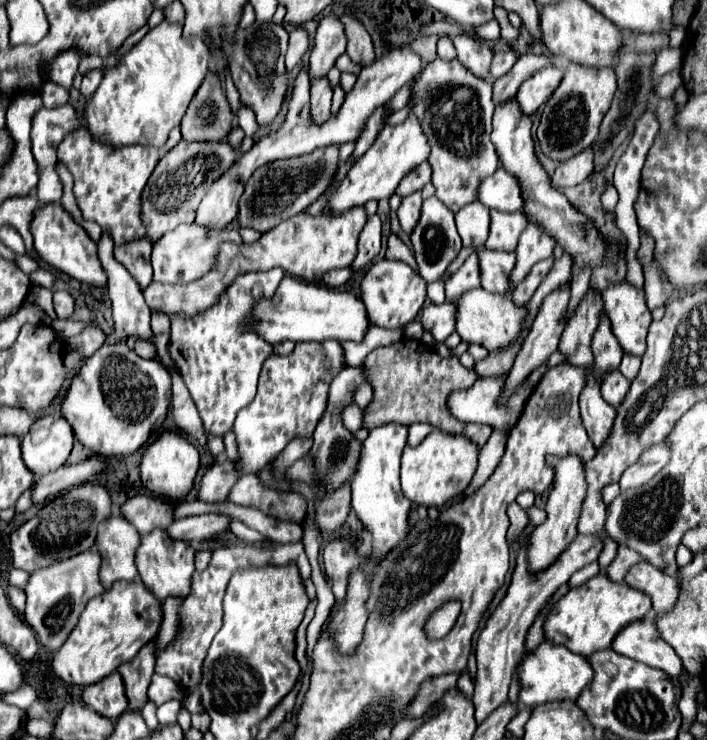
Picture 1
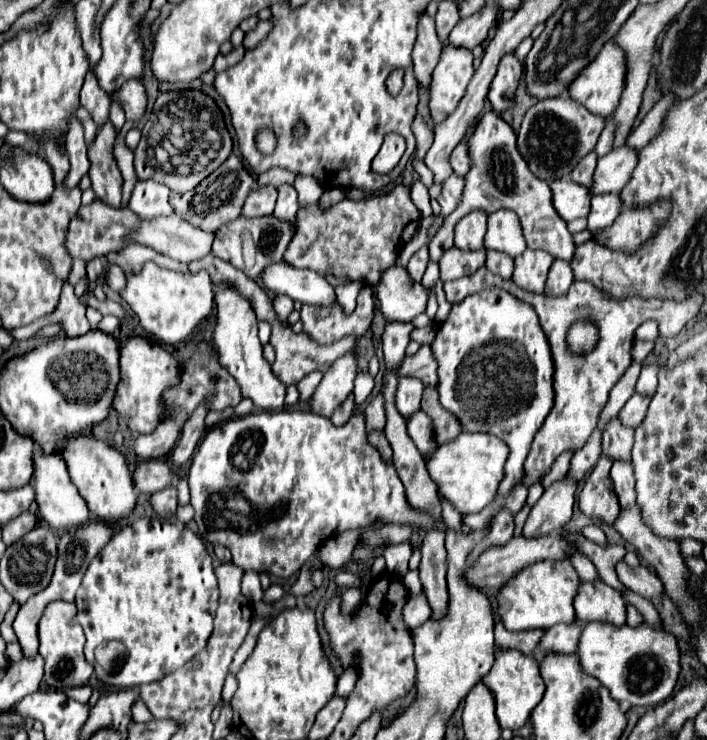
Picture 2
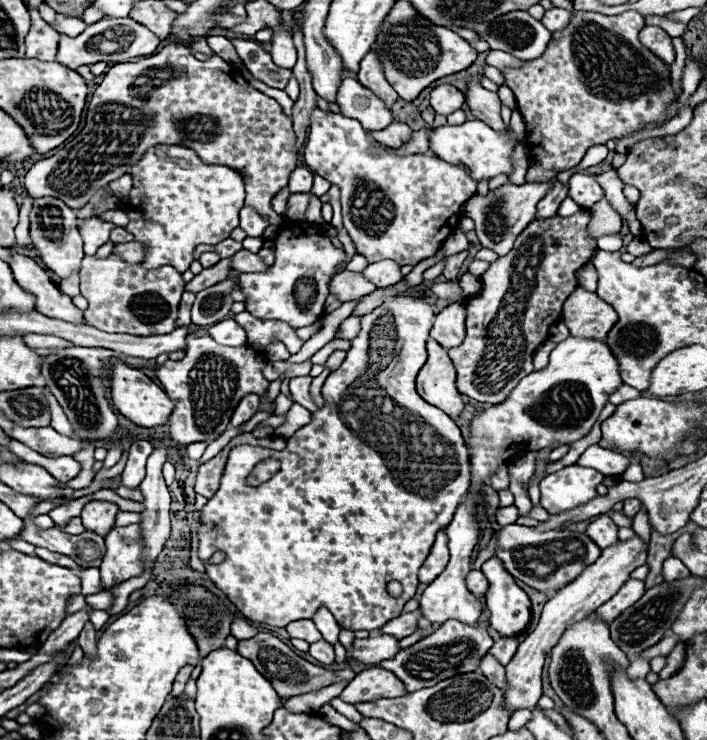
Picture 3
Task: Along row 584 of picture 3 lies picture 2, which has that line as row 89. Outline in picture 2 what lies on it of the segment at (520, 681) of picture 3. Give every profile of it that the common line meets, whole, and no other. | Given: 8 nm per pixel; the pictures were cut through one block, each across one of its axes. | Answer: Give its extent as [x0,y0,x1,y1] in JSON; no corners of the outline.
[568,40,626,118]

